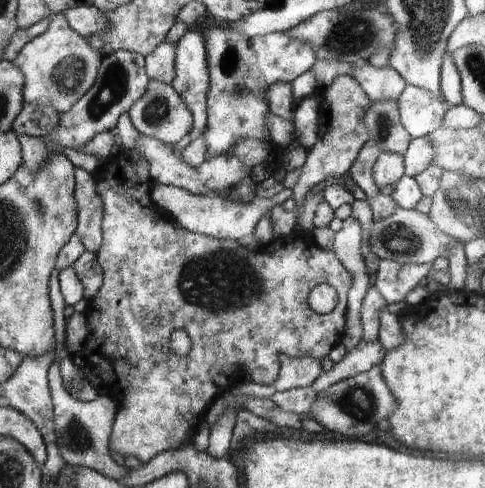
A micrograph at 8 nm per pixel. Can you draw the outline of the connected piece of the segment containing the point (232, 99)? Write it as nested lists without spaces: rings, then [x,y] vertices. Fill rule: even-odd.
[[[205,17],[201,25],[197,25],[201,33],[206,36],[206,44],[208,45],[209,53],[209,73],[210,84],[212,90],[208,96],[208,115],[206,123],[206,146],[208,150],[204,160],[210,160],[218,154],[226,154],[231,152],[232,146],[236,140],[242,138],[252,138],[258,142],[273,142],[268,136],[268,124],[266,118],[271,114],[268,110],[268,86],[274,82],[292,82],[301,74],[314,66],[317,61],[316,52],[312,50],[312,46],[308,42],[290,38],[290,32],[272,32],[262,36],[244,36],[240,32],[232,32],[228,30],[222,22],[219,22],[214,17]]]

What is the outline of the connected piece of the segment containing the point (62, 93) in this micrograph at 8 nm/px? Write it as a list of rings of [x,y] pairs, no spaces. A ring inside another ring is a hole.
[[[64,11],[55,13],[47,30],[28,41],[13,61],[25,74],[25,104],[52,106],[56,112],[70,110],[97,82],[103,57],[66,20]]]

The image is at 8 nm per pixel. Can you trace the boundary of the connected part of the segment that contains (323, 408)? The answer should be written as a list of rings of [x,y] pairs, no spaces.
[[[373,366],[370,370],[338,381],[320,392],[309,412],[312,412],[316,422],[322,424],[324,428],[348,438],[352,436],[356,438],[373,432],[382,419],[388,420],[396,410],[396,406],[398,406],[396,398],[385,380],[382,368]]]

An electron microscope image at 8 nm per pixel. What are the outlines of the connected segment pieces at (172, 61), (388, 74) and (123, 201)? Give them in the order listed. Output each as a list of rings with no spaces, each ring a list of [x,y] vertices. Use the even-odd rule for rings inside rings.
[[[162,42],[156,50],[145,56],[145,68],[149,80],[160,80],[172,84],[176,78],[177,44]]]
[[[358,59],[354,70],[349,72],[360,84],[360,88],[368,95],[371,102],[395,100],[405,92],[408,86],[404,77],[392,67],[376,68],[369,61]]]
[[[123,149],[121,153],[111,154],[100,163],[92,175],[96,181],[96,190],[98,190],[98,194],[102,198],[102,206],[104,207],[101,222],[102,246],[100,246],[98,254],[95,254],[100,268],[102,268],[103,283],[83,312],[89,329],[86,342],[82,343],[80,353],[84,356],[86,363],[90,364],[98,372],[98,376],[102,378],[102,388],[106,390],[107,395],[118,398],[118,414],[116,414],[116,420],[114,420],[114,426],[112,426],[109,444],[114,453],[117,452],[124,457],[136,456],[143,465],[148,464],[156,454],[168,452],[169,450],[178,450],[178,448],[186,446],[186,442],[192,438],[194,428],[196,428],[198,420],[202,418],[202,408],[206,410],[208,404],[213,404],[214,396],[224,392],[242,370],[250,370],[250,376],[246,376],[246,381],[257,385],[271,386],[279,375],[281,361],[284,358],[292,359],[310,356],[323,359],[328,356],[329,350],[332,350],[334,346],[341,342],[346,324],[347,296],[350,286],[352,286],[352,274],[342,266],[342,262],[336,258],[334,251],[322,250],[315,243],[312,234],[307,236],[302,229],[294,229],[292,236],[286,238],[273,237],[268,244],[263,244],[254,248],[254,250],[248,250],[246,245],[238,244],[236,240],[218,240],[218,238],[215,239],[212,236],[206,236],[206,234],[190,232],[150,200],[148,193],[152,188],[153,178],[149,172],[149,162],[138,149]],[[319,284],[329,284],[337,292],[336,308],[328,314],[316,314],[310,308],[308,302],[310,291]],[[174,330],[184,330],[190,336],[192,346],[190,346],[190,352],[188,352],[186,358],[180,358],[170,350],[170,336],[172,336]]]

